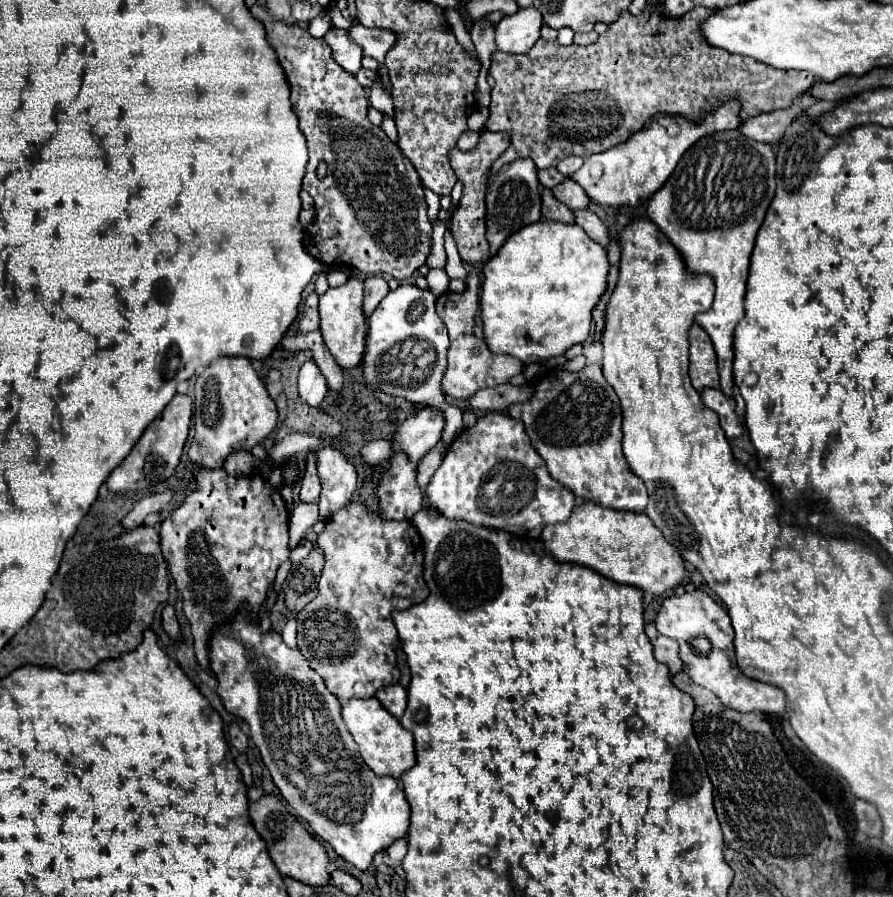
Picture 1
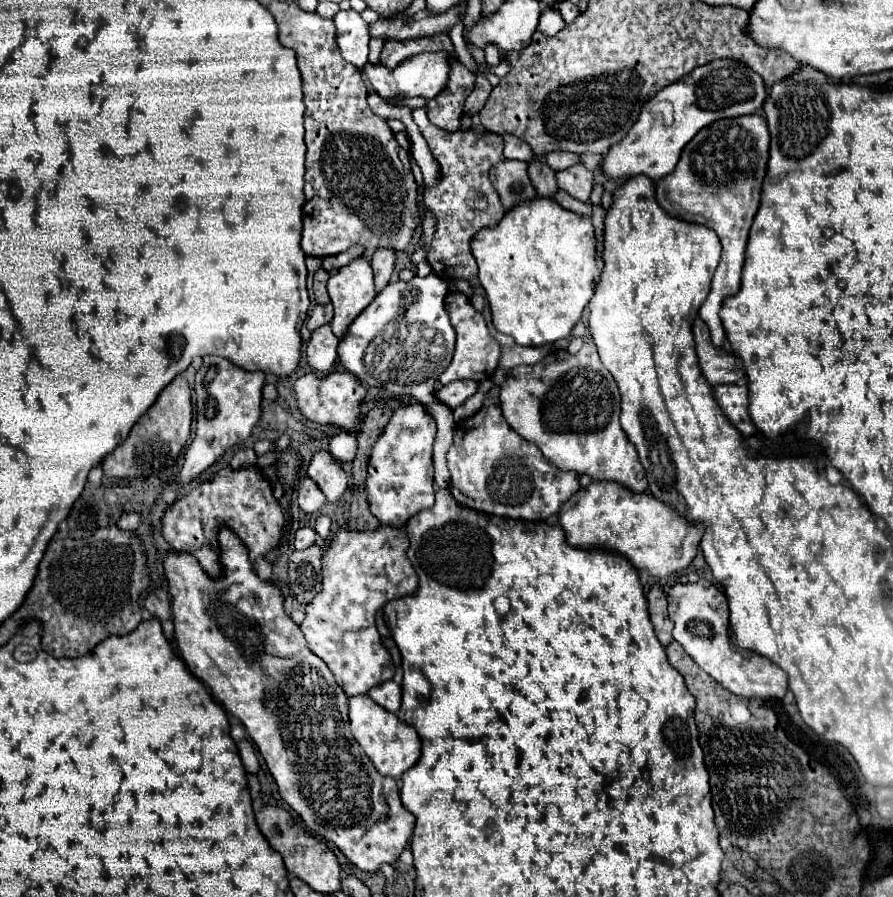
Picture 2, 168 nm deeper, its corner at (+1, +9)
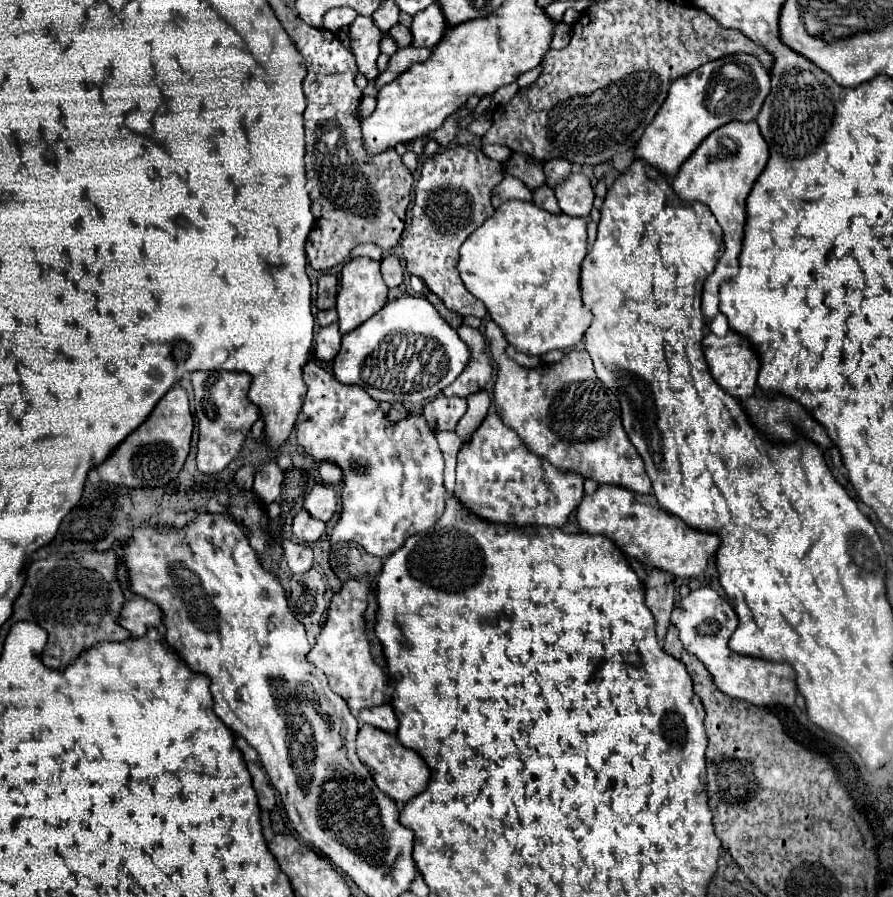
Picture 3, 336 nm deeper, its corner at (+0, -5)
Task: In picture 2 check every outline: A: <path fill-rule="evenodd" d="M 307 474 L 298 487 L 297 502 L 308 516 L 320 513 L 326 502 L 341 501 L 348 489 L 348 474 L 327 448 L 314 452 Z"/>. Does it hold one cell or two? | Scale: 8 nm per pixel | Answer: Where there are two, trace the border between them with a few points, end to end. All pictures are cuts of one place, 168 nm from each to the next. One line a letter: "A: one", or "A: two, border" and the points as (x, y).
A: two, border (308, 476), (314, 481), (326, 501)

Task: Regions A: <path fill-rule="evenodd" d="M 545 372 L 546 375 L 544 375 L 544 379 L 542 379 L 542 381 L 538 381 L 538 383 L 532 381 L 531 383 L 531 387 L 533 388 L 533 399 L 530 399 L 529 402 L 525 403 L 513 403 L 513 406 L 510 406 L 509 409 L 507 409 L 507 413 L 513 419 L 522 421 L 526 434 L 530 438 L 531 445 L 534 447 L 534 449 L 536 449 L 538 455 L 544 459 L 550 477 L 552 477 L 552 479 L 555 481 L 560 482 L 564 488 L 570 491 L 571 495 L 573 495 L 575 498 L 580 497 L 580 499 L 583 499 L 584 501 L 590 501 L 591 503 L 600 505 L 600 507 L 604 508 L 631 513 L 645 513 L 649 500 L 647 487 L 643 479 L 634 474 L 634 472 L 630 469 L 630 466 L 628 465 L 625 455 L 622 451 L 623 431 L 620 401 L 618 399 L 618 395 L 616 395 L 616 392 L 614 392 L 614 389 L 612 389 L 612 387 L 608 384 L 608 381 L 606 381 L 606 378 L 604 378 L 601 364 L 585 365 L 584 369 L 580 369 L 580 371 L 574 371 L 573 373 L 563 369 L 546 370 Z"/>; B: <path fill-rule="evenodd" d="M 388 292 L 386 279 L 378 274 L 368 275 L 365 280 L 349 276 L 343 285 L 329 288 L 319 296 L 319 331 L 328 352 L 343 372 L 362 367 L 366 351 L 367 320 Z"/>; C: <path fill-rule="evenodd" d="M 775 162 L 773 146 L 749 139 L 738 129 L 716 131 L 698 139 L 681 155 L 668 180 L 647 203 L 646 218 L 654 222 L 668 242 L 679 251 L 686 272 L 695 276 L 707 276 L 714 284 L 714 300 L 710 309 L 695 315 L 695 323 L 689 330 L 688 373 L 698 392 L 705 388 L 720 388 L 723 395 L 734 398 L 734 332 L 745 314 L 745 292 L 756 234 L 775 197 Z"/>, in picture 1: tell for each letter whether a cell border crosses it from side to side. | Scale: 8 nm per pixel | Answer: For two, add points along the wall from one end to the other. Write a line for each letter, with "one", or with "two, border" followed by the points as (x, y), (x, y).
A: one
B: two, border (363, 280), (361, 308), (366, 320)
C: two, border (695, 323), (697, 322), (704, 329), (711, 341), (716, 355), (720, 387)

